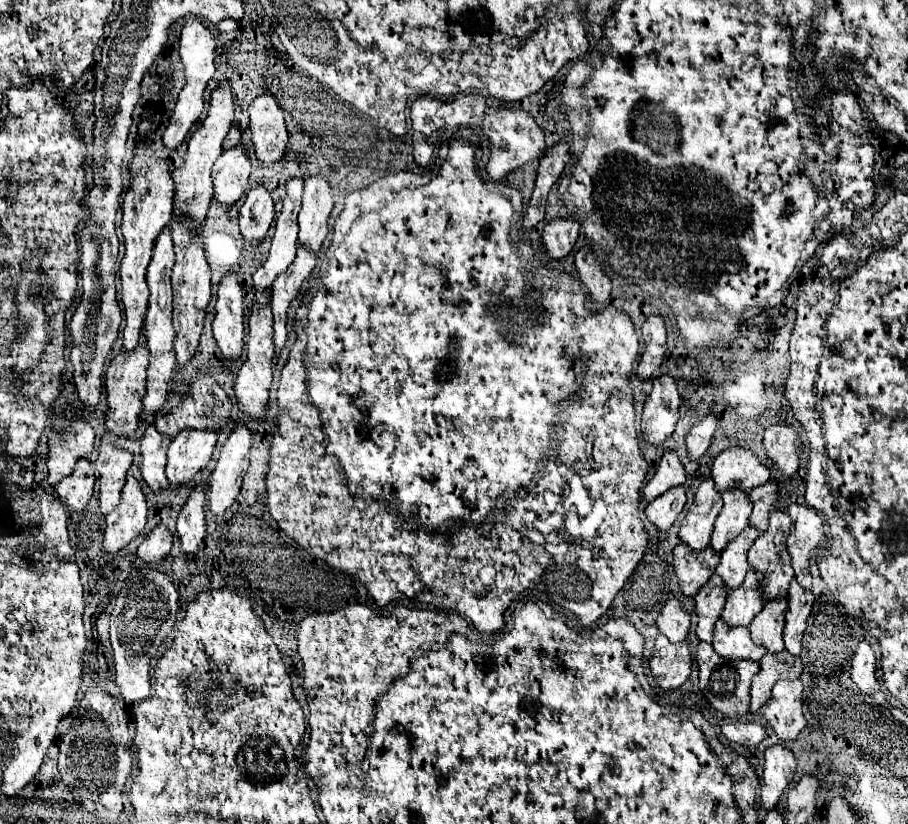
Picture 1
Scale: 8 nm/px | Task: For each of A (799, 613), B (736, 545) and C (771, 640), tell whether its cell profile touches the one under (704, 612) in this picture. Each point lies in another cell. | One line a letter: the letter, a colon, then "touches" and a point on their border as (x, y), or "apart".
A: apart
B: touches (722, 581)
C: apart

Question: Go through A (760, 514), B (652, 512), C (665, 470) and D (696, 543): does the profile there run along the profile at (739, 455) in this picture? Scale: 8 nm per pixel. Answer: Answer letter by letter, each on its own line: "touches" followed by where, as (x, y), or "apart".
A: touches (759, 485)
B: apart
C: apart
D: touches (714, 485)

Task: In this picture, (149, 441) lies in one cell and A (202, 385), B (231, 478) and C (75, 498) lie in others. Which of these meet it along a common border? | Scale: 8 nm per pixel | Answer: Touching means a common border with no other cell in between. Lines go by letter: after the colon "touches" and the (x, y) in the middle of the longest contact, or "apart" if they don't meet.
A: touches (158, 432)
B: apart
C: apart

